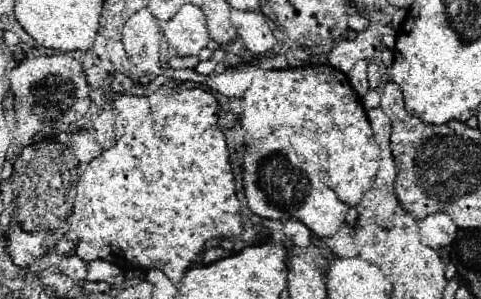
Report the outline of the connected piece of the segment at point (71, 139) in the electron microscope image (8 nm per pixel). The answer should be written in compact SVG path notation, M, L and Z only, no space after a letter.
M87 130L61 134L61 144L65 144L69 150L73 150L79 164L87 164L103 152L103 148L93 140L91 132L87 132Z

